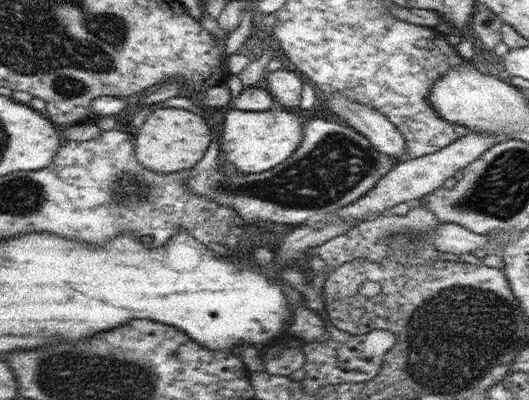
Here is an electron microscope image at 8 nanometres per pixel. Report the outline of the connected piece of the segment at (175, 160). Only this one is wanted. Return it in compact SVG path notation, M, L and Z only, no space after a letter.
M161 108L147 116L147 122L141 126L137 134L135 150L139 162L145 164L147 168L155 172L171 173L195 166L205 154L209 140L211 130L201 116L183 108Z

